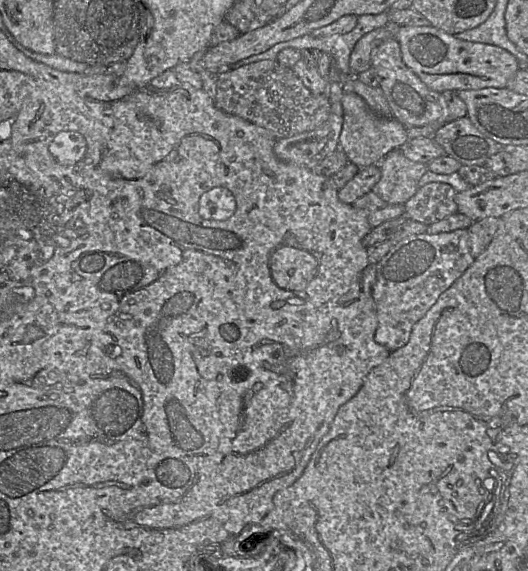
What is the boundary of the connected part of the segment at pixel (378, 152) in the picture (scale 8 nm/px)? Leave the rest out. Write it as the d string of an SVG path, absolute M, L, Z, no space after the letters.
M343 93L343 124L339 135L339 148L350 163L359 168L380 164L386 154L399 149L409 137L405 126L393 118L385 118L370 110L366 102L356 93Z

